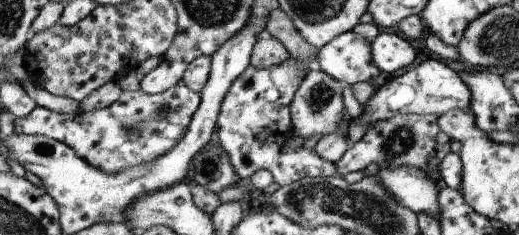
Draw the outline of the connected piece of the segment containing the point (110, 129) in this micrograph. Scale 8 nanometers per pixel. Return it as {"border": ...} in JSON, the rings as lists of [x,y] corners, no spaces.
{"border":[[[183,81],[161,94],[123,90],[121,99],[109,108],[61,114],[38,106],[30,115],[16,118],[19,134],[43,135],[66,142],[75,153],[106,173],[117,174],[140,164],[152,164],[182,141],[193,123],[202,98]]]}

